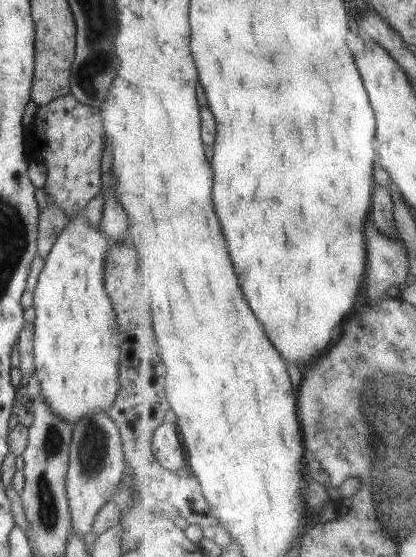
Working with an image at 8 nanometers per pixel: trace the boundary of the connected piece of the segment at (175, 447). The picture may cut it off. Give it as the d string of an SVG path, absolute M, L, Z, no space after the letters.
M173 419L164 423L156 431L154 440L154 452L164 468L178 472L184 468L184 464L189 462L186 444Z

